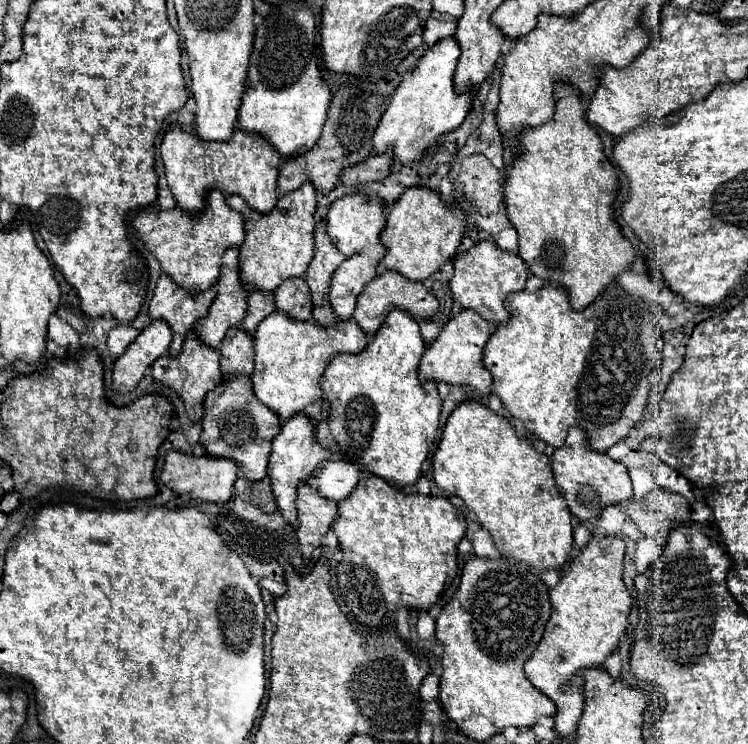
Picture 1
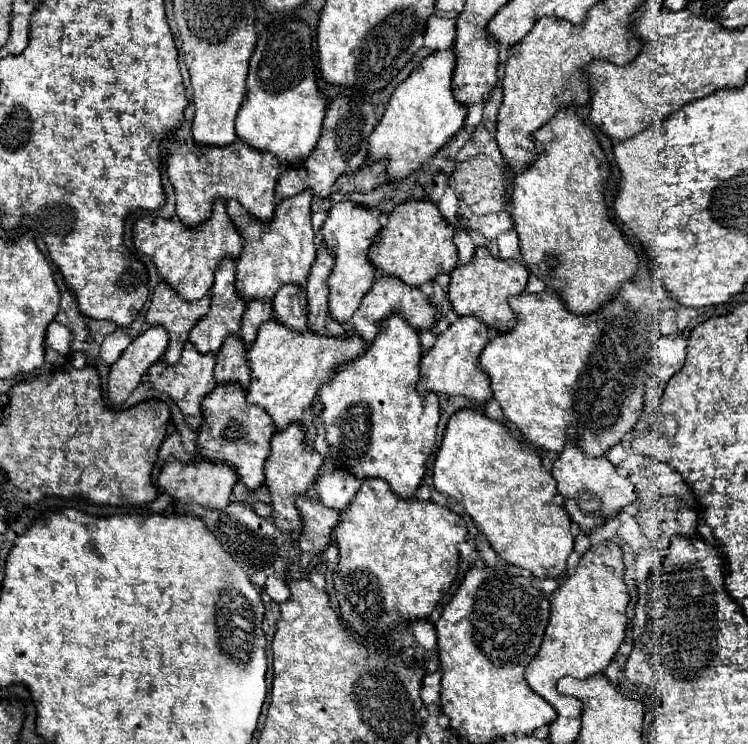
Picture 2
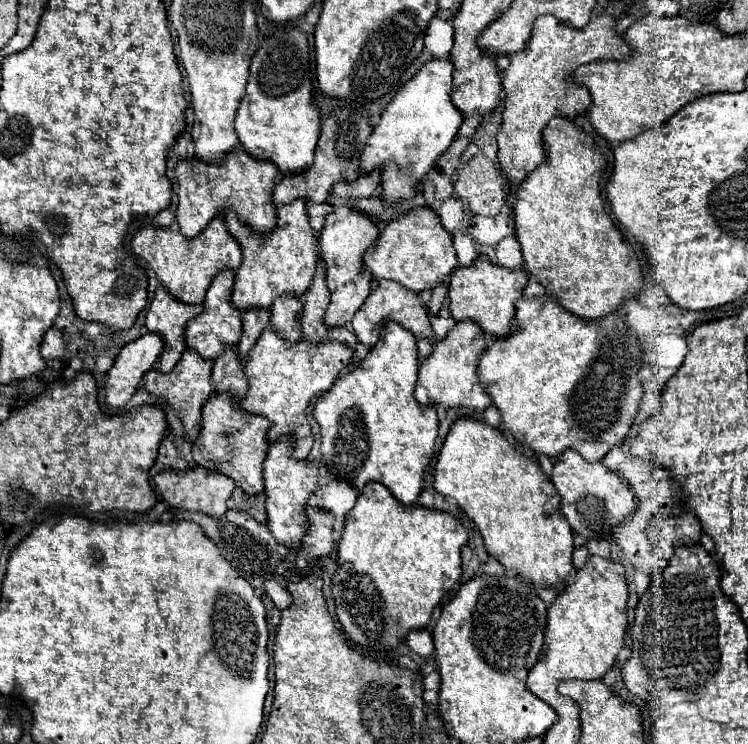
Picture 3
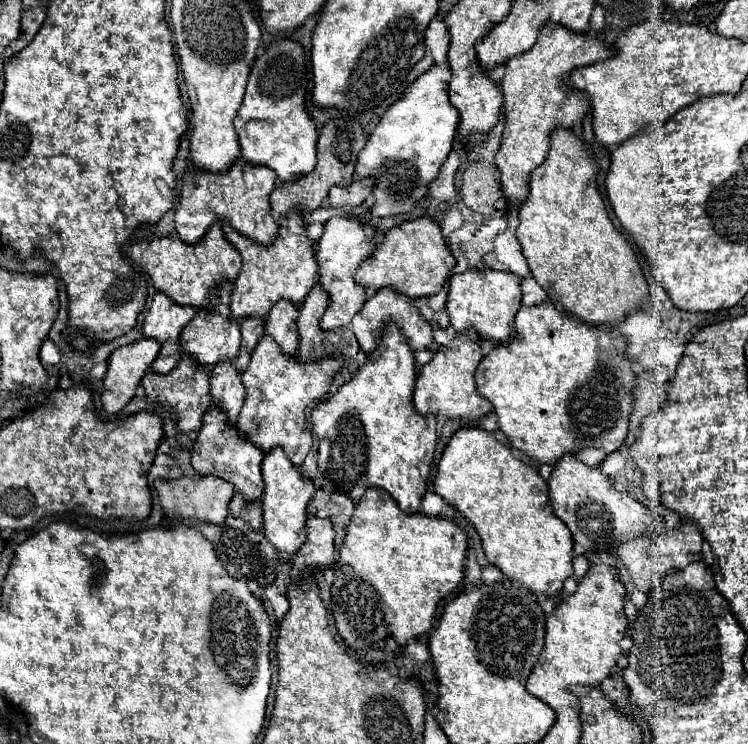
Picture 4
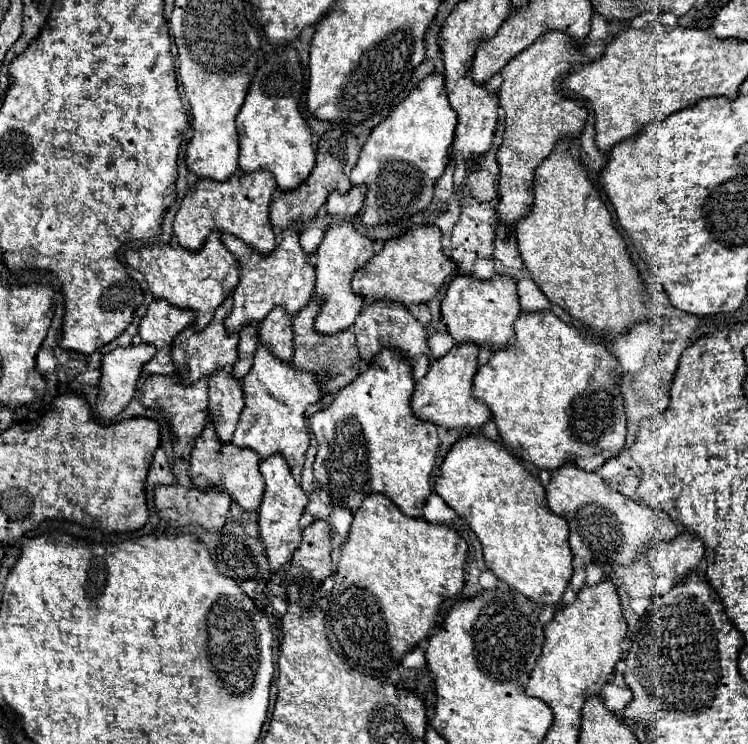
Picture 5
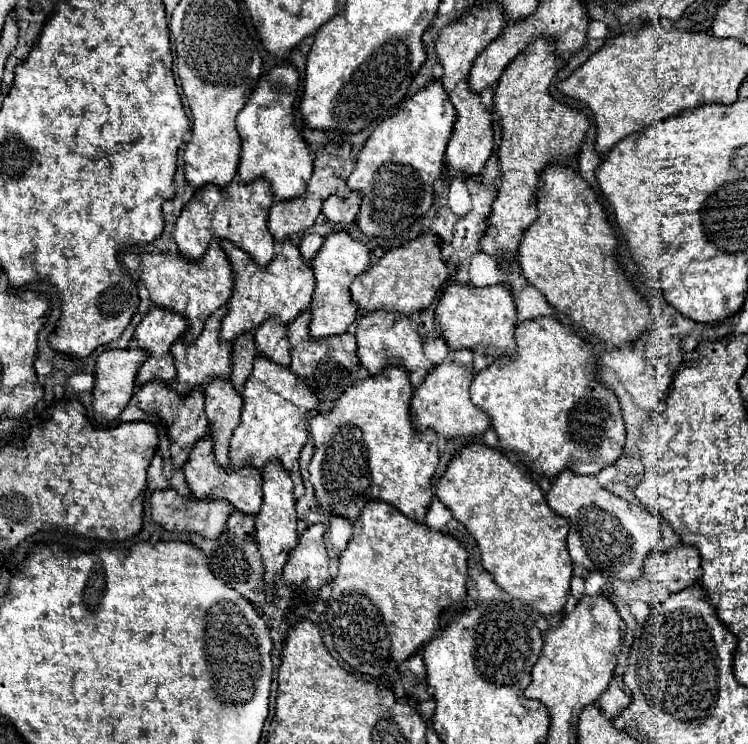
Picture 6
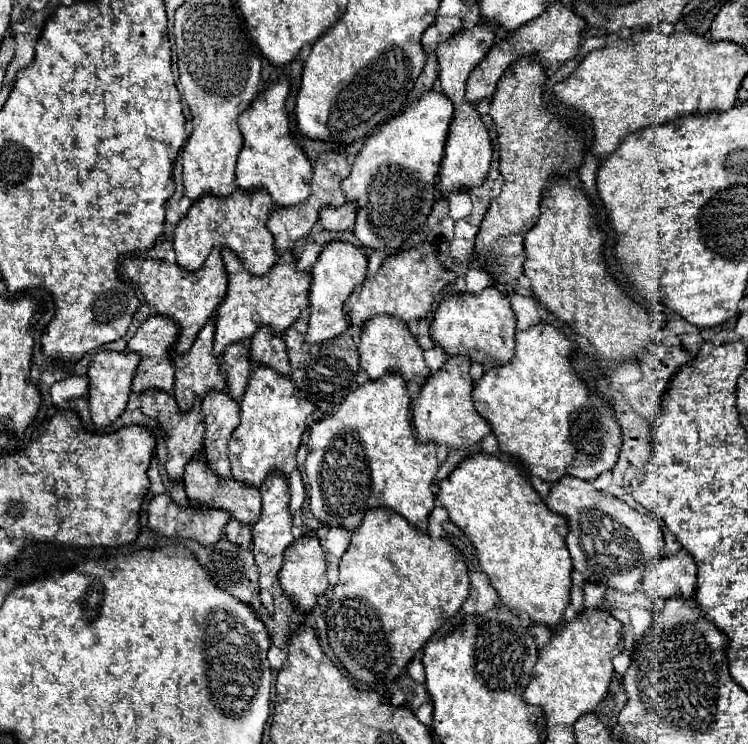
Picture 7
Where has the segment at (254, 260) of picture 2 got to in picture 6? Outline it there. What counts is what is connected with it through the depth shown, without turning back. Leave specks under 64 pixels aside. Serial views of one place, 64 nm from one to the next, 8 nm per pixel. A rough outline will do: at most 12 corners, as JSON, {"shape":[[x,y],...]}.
{"shape":[[220,240],[236,276],[220,338],[288,324],[310,308],[314,272],[292,240],[264,268]]}

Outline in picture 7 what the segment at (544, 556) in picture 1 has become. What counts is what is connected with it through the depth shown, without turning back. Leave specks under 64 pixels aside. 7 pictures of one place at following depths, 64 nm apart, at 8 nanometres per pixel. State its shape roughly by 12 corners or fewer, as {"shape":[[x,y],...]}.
{"shape":[[462,460],[436,498],[502,602],[558,626],[568,524],[510,460]]}

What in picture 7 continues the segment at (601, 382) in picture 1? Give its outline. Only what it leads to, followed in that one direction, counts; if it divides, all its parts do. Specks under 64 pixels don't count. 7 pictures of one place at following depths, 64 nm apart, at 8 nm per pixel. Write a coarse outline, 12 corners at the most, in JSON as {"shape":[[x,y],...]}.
{"shape":[[518,330],[472,390],[500,452],[556,482],[614,468],[622,430],[590,402],[570,336]]}

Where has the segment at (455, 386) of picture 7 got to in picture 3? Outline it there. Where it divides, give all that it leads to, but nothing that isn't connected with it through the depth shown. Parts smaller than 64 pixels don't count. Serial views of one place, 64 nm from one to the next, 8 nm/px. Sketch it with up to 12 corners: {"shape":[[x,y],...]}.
{"shape":[[456,322],[420,364],[422,404],[484,412],[482,328]]}

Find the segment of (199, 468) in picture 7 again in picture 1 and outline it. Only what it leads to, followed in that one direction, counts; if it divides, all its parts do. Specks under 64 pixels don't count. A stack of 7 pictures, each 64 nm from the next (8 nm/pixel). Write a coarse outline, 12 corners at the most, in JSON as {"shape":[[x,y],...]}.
{"shape":[[230,374],[204,400],[200,442],[266,476],[282,422]]}

